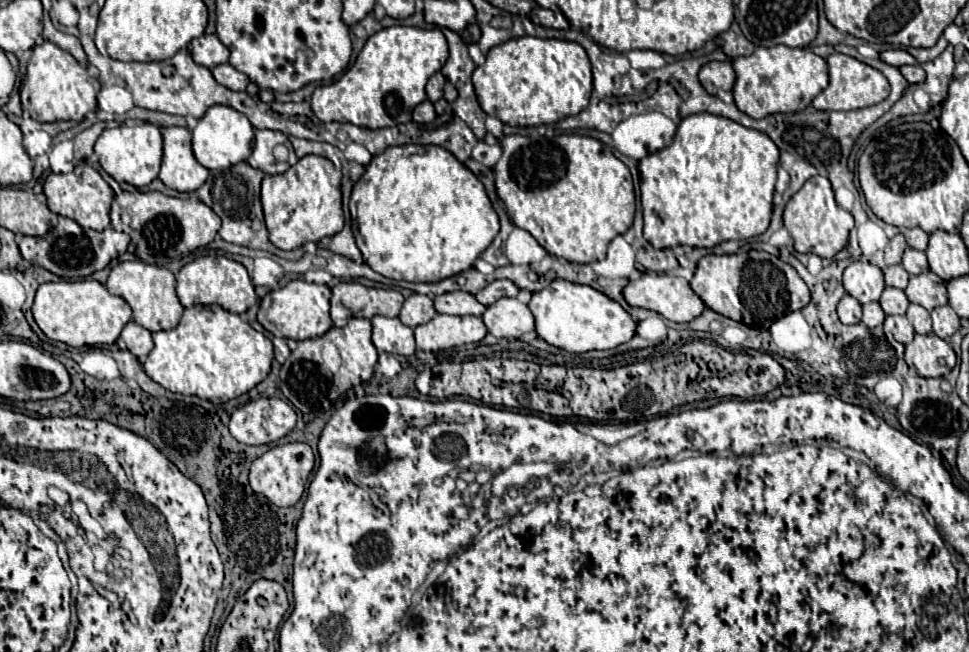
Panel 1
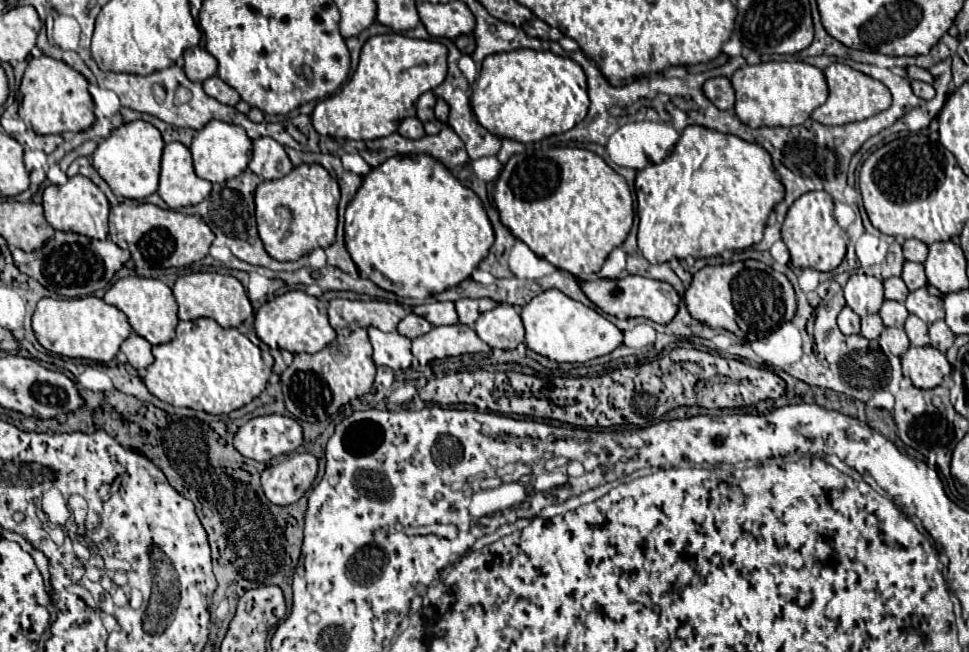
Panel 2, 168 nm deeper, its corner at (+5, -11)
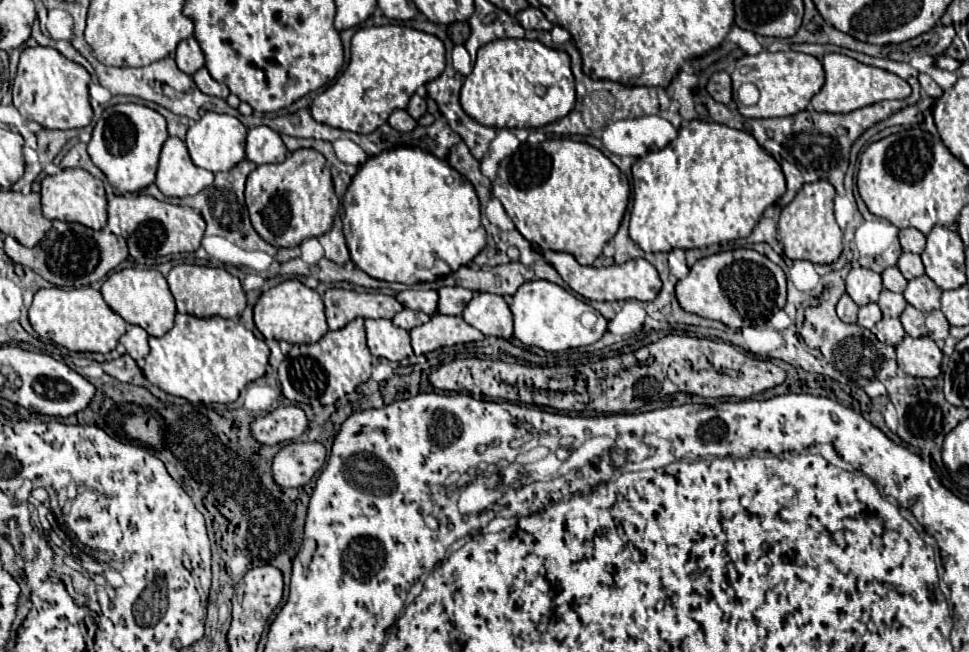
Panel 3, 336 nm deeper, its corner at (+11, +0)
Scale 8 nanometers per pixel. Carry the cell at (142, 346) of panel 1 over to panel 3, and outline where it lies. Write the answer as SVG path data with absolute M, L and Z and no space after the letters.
M129 325L119 343L127 349L127 353L129 353L135 361L139 361L139 359L147 357L147 353L149 353L147 339L149 339L149 335L147 335L145 329L141 329L139 325Z

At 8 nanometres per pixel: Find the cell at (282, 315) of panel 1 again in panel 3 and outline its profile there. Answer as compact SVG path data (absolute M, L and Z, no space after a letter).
M297 279L283 281L259 297L259 301L255 305L255 325L263 333L265 339L287 341L291 345L315 343L329 331L329 327L325 323L325 311L323 311L321 295L317 291L305 287Z

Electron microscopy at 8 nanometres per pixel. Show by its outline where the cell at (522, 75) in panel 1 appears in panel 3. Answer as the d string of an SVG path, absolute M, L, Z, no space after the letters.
M495 39L477 51L471 75L461 87L463 111L495 129L537 129L563 119L575 105L569 55L529 39Z

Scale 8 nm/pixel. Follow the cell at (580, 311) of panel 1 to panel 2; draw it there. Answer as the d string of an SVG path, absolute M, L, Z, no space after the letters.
M545 290L535 296L527 306L523 306L521 318L527 332L527 348L555 362L587 362L605 356L623 344L623 332L613 322L559 290Z

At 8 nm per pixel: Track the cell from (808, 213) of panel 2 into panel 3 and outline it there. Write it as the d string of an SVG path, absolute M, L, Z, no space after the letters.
M817 181L803 185L795 199L781 211L779 217L779 239L783 243L783 253L789 259L805 259L817 265L835 263L843 251L843 233L833 217L835 187L829 181Z

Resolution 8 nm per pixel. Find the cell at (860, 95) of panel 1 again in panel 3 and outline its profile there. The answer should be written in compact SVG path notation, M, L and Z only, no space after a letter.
M829 53L823 59L823 69L825 69L825 85L823 89L811 99L815 111L825 111L825 113L849 113L867 105L873 105L877 101L885 99L905 99L911 95L911 87L905 79L901 79L895 73L889 73L879 67L869 67L865 63L859 63L847 55L841 53Z

